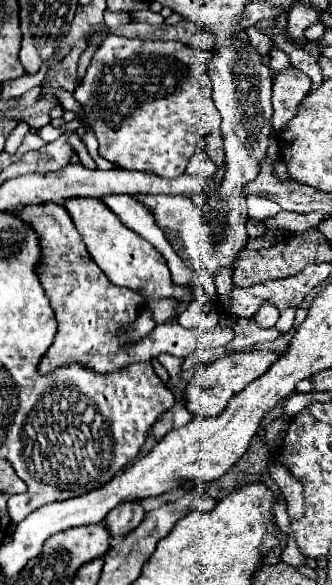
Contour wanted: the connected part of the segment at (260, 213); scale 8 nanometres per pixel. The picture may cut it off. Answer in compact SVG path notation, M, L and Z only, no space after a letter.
M249 195L247 197L247 207L249 207L249 217L257 219L257 221L273 217L273 215L277 215L281 211L277 207L277 203L257 195Z

